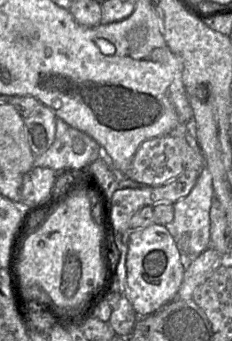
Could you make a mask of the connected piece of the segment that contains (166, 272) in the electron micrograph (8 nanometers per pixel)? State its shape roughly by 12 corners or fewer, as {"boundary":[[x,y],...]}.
{"boundary":[[165,225],[131,232],[126,270],[138,317],[176,299],[185,269]]}

